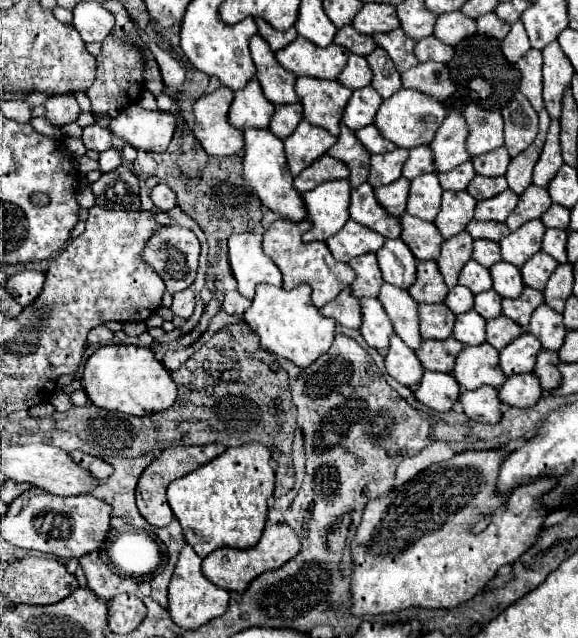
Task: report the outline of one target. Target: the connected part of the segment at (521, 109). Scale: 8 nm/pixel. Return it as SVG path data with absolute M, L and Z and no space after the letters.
M521 91L513 95L501 113L505 119L505 147L511 157L517 157L537 135L537 113Z

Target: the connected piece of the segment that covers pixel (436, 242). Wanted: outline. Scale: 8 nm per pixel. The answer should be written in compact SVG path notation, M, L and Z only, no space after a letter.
M409 213L401 215L401 239L419 261L425 259L435 261L439 257L439 247L443 237L437 231L437 227L429 221L423 221Z

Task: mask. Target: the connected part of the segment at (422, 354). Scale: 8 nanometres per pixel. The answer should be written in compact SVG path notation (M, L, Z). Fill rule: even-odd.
M449 337L445 341L439 339L425 339L421 343L421 347L415 351L417 359L421 361L423 369L429 371L441 371L441 373L451 373L453 365L455 365L455 357L459 355L461 347L465 347L463 343L459 343L457 339Z

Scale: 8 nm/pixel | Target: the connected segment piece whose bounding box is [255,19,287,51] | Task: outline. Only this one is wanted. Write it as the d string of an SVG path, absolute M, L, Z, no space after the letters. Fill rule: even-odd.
M255 19L255 23L257 23L257 27L259 27L259 35L269 43L269 47L271 47L273 51L279 51L279 49L283 49L283 47L287 45L287 41L285 41L285 37L283 37L283 31L273 29L265 19Z

